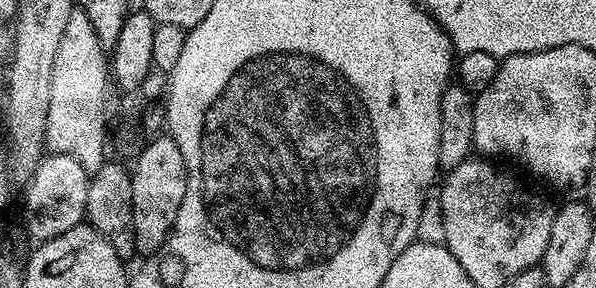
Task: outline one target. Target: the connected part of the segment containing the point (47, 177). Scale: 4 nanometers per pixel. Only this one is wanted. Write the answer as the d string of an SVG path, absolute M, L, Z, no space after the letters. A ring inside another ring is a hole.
M50 154L38 163L36 171L25 181L26 189L22 192L22 224L34 242L56 238L86 220L85 203L88 201L90 179L91 173L86 172L84 166L80 166L80 162L68 154Z

